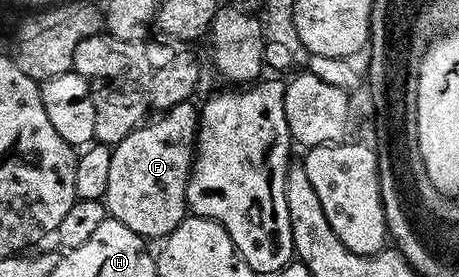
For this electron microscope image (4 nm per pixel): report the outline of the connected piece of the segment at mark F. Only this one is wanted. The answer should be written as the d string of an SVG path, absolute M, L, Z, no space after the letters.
M192 101L178 103L173 109L161 112L157 121L149 120L141 124L113 148L110 180L106 182L102 198L104 207L107 216L118 219L118 223L126 223L126 227L130 227L130 231L134 231L139 237L163 239L175 231L178 223L184 221L188 204L188 176L192 170L198 132L198 109L194 106Z

